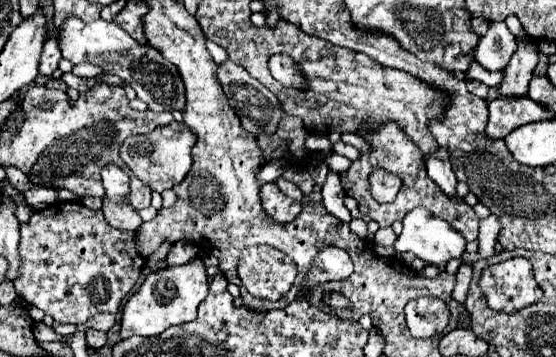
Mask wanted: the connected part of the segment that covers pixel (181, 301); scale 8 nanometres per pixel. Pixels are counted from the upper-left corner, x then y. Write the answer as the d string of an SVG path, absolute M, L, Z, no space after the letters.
M195 257L185 265L165 267L157 269L147 275L143 285L123 307L121 317L121 337L133 337L133 335L159 335L171 325L181 325L187 321L193 321L197 317L197 305L207 297L207 271L205 263Z

